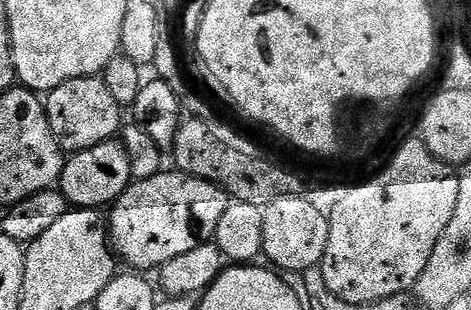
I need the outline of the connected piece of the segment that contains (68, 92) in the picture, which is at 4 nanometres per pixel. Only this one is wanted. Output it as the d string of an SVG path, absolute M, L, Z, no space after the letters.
M100 75L84 76L83 78L75 78L71 82L63 82L63 86L59 86L55 90L51 90L45 97L45 113L51 122L51 130L57 135L59 146L66 153L82 152L91 146L99 146L103 142L114 139L120 133L123 127L123 109L119 106L119 102L115 102L115 97L107 91L104 79Z

